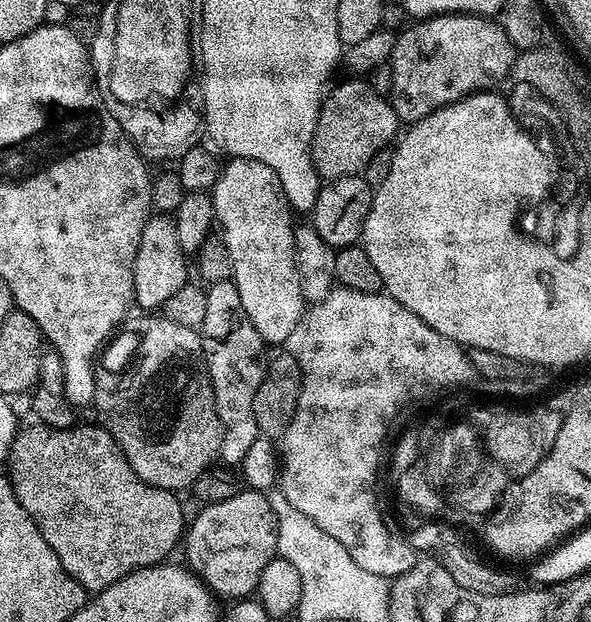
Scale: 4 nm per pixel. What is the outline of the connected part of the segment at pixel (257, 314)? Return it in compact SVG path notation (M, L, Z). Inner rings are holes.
M241 156L229 159L221 167L216 184L210 190L212 205L216 211L215 223L218 235L224 242L228 257L232 260L232 283L238 290L238 298L242 298L242 306L254 322L254 330L264 339L265 345L280 344L292 336L296 327L301 327L306 316L306 301L302 294L300 279L296 273L294 262L294 213L286 194L282 190L282 182L278 182L278 174L257 160L247 160Z

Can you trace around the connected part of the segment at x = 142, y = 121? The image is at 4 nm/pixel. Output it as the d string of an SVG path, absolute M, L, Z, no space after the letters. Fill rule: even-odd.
M107 86L100 88L100 97L107 102L110 114L114 114L114 118L122 126L124 133L132 139L132 143L136 145L136 149L140 151L145 161L179 161L180 157L186 154L186 150L197 147L199 140L196 139L202 136L202 112L197 105L195 108L192 104L176 102L166 107L168 109L164 113L151 112L148 106L133 106L113 99Z

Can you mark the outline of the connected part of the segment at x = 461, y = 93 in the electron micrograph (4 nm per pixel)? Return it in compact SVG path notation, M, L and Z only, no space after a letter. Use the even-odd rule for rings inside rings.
M445 14L421 19L413 28L405 27L397 35L392 51L392 91L390 99L396 116L405 125L416 124L434 110L447 104L458 102L473 92L487 92L495 89L504 79L509 79L512 63L518 52L512 47L510 38L506 38L503 28L495 19L487 16L469 16L467 14Z

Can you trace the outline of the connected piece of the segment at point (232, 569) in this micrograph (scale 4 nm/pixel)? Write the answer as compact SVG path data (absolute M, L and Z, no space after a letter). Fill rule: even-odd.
M237 490L234 498L226 498L222 502L204 504L196 517L191 517L186 528L186 544L188 540L187 567L195 572L205 584L208 591L217 597L248 598L253 595L262 578L262 570L272 560L277 559L276 550L276 515L272 509L271 499L260 490Z

